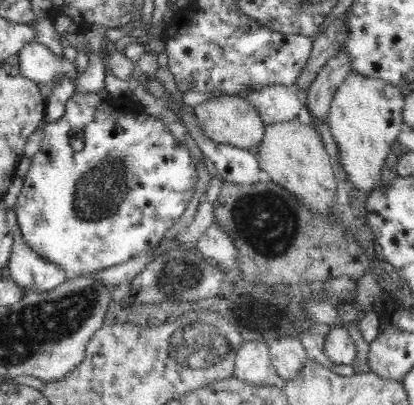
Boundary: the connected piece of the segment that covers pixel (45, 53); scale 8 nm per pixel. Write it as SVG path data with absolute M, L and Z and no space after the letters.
M38 42L24 45L17 53L20 71L31 81L48 84L55 87L62 76L76 79L74 61L68 61L64 56L55 56L46 46Z

